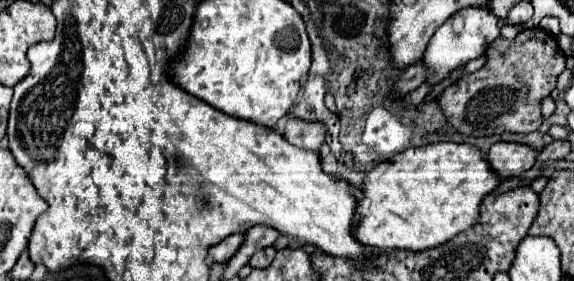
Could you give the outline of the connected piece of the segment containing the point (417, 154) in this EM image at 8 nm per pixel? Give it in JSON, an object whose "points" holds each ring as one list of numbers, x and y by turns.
{"points":[[437,141,423,147,411,147,395,157,381,161,367,177,365,177,365,197,359,201,357,217,355,217,355,237,359,243,369,245,373,249,415,249,423,251,427,247,443,245,461,231,473,227,479,219,479,207,485,195,493,193,499,185,501,177,491,169,483,151,469,143,453,143,453,141]]}

